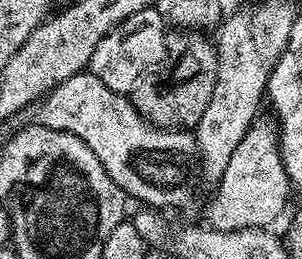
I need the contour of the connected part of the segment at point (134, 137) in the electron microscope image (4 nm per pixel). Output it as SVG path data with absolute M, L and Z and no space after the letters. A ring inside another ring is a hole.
M82 72L69 76L63 83L57 84L38 99L34 107L34 121L41 126L54 130L64 130L89 144L101 160L105 172L123 189L124 195L136 198L147 208L173 208L173 184L163 184L163 176L131 176L127 174L127 156L137 148L193 148L199 150L195 143L195 135L189 130L164 130L145 121L135 111L135 105L125 94L113 92L97 76L90 72Z

